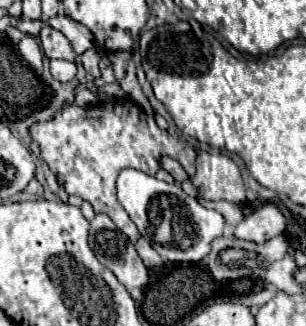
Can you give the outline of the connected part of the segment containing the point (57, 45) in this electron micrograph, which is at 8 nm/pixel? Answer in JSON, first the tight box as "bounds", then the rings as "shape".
{"bounds":[40,25,76,61],"shape":[[[44,25],[40,31],[42,39],[42,49],[48,59],[66,59],[66,61],[76,61],[76,55],[68,43],[68,39],[54,27]]]}

